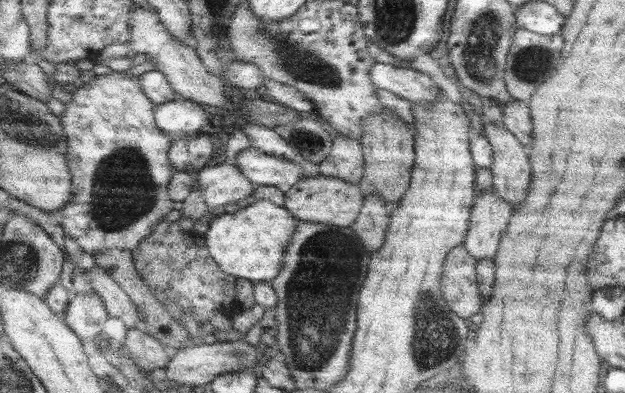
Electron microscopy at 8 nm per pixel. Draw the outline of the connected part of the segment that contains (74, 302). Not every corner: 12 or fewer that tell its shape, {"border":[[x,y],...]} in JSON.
{"border":[[90,288],[70,298],[64,322],[80,340],[102,332],[106,308]]}

